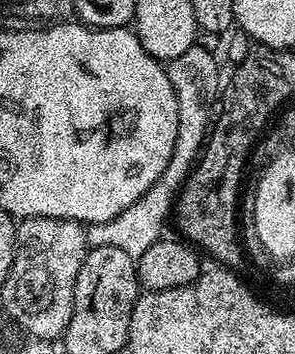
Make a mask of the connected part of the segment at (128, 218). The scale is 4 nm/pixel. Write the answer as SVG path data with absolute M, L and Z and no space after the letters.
M194 43L191 47L187 47L187 51L183 51L183 55L179 55L179 59L168 62L167 68L171 87L175 87L175 103L179 103L179 135L175 135L175 151L171 151L171 159L167 163L167 167L163 167L163 173L159 175L159 179L155 179L151 188L139 199L135 199L135 203L131 203L131 207L127 207L127 211L119 211L119 215L115 215L115 219L107 219L103 223L86 228L85 240L92 247L115 247L136 259L139 255L143 255L143 251L147 251L147 247L151 247L151 243L162 240L164 233L161 232L165 229L165 220L168 217L170 220L181 189L189 177L189 172L196 165L198 156L208 138L211 114L218 104L219 90L223 85L223 77L221 81L221 73L217 70L217 61L213 58L212 51L204 49L201 43Z

